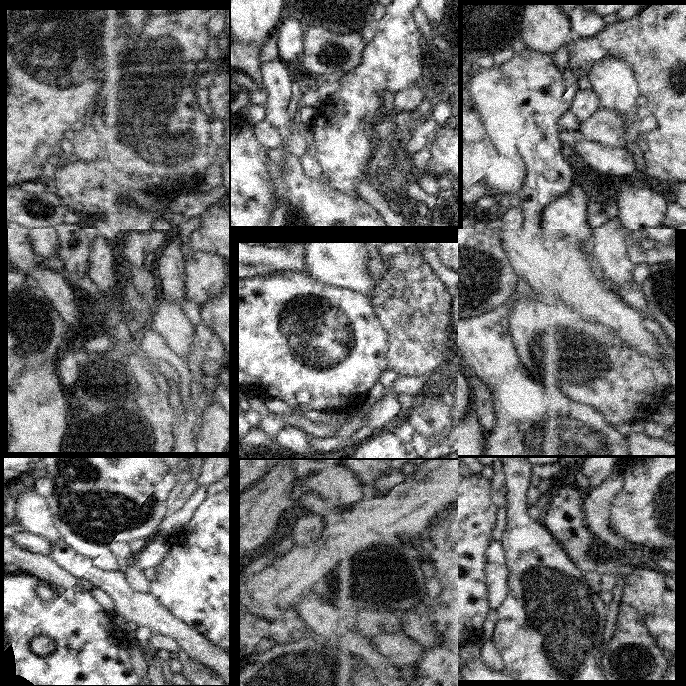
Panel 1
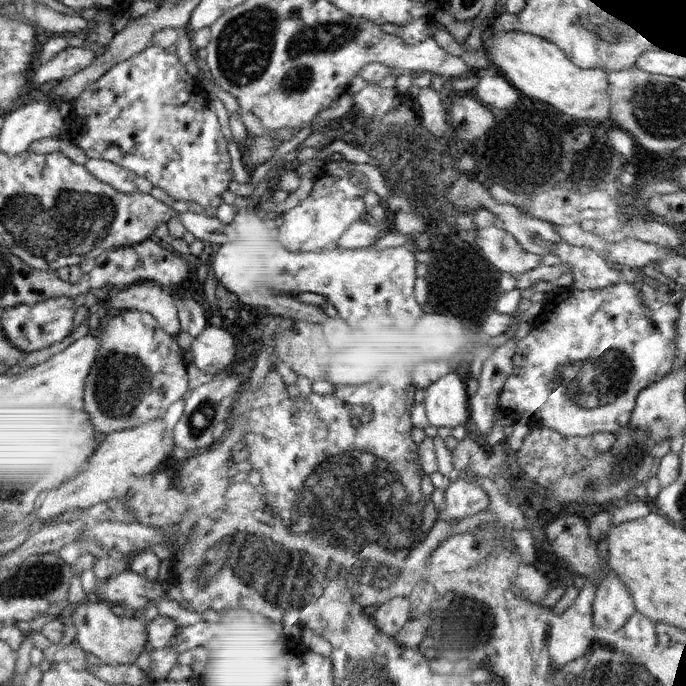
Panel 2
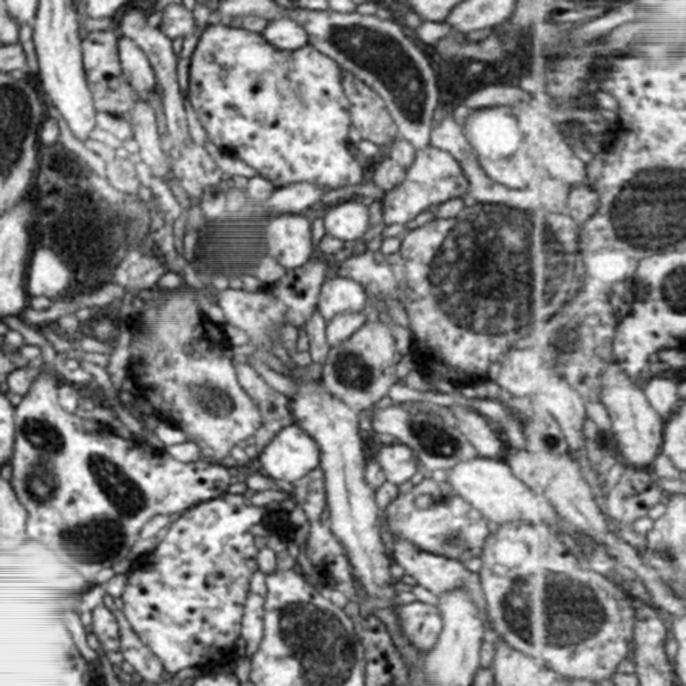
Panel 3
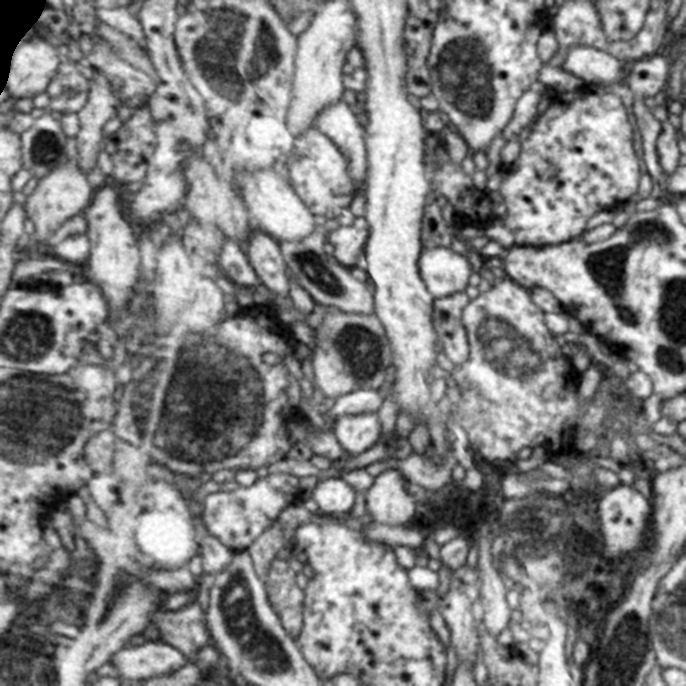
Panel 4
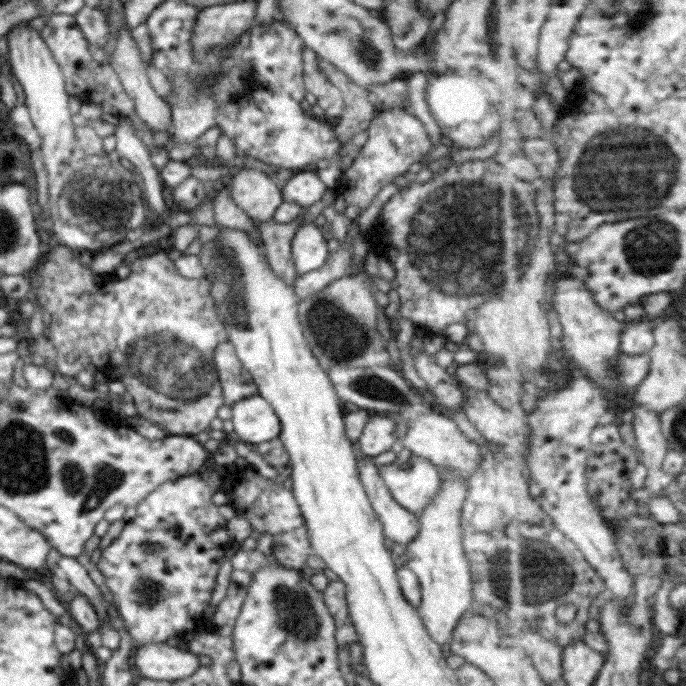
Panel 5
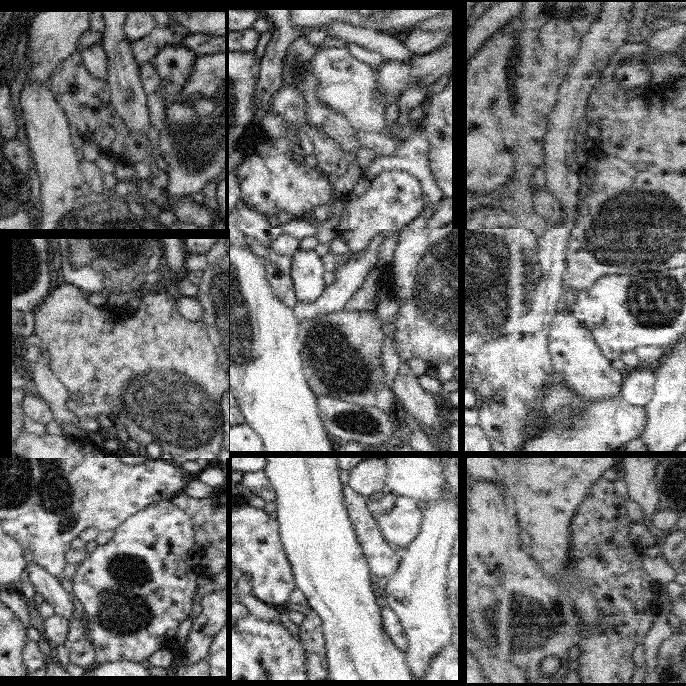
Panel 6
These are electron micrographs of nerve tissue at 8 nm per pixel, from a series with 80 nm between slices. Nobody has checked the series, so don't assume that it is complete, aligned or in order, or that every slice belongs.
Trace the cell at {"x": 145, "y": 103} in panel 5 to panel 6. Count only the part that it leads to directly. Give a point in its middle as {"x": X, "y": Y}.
{"x": 129, "y": 100}

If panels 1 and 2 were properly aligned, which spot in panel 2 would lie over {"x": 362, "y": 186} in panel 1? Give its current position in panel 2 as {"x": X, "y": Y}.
{"x": 333, "y": 112}

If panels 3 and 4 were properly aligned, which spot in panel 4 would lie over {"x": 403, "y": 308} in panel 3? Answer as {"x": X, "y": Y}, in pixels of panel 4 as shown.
{"x": 300, "y": 395}

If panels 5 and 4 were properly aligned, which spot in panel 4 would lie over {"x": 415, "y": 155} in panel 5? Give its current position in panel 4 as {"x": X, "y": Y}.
{"x": 225, "y": 497}

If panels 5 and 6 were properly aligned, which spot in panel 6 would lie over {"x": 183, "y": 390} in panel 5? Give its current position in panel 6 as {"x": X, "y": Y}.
{"x": 186, "y": 433}

